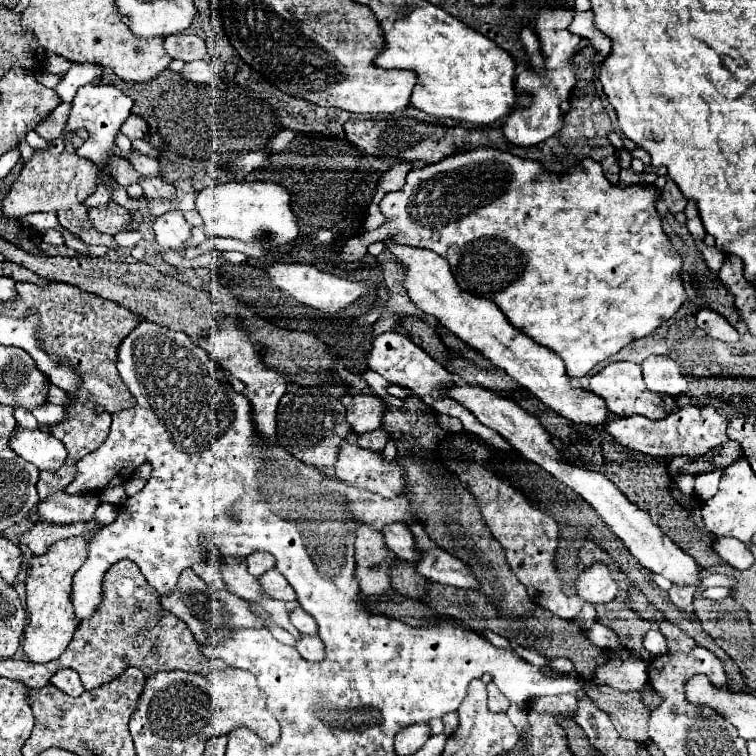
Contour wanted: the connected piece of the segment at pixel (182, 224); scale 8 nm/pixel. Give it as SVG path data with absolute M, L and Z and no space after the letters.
M178 211L164 213L154 221L156 241L166 249L182 249L184 241L190 237L190 229L192 225L186 223L184 215Z

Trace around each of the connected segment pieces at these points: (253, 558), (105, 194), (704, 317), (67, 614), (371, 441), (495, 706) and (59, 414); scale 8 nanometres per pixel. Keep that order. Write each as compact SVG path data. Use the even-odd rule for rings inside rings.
M250 553L250 557L246 557L248 561L248 571L254 577L260 577L264 571L274 567L274 557L270 553Z
M98 185L96 193L86 199L86 207L102 207L104 209L108 201L110 201L110 189L106 185Z
M700 309L696 313L696 323L700 329L704 329L710 337L726 341L726 343L736 343L738 341L738 333L736 329L718 313L710 311L710 309Z
M72 537L50 545L44 555L32 555L26 571L26 607L30 623L24 629L24 655L34 663L47 663L60 657L72 641L78 625L70 601L72 577L88 555L88 537Z
M376 429L372 433L358 437L358 445L364 449L370 449L370 451L384 451L386 441L388 441L388 433L384 429Z
M488 683L488 709L494 713L506 713L506 709L510 707L510 701L506 701L506 697L500 693L500 689L496 687L496 683Z
M44 403L38 409L32 411L32 415L38 419L40 425L54 425L60 419L64 419L64 407L62 405L52 405L52 403Z

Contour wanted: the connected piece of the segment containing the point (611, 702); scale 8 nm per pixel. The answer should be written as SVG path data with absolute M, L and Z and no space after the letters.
M592 685L584 687L586 695L600 705L604 713L614 715L614 727L616 731L626 737L634 739L638 743L646 743L648 737L648 715L650 711L644 709L642 703L642 691L636 693L618 693L610 687L598 687Z

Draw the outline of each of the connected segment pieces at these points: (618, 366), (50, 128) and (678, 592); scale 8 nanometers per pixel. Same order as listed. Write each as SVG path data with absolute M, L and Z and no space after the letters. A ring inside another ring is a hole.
M610 363L608 367L604 367L602 371L598 371L596 375L590 377L590 391L600 395L608 409L618 415L618 417L632 417L632 415L642 415L648 419L662 419L666 415L670 415L676 409L676 401L674 397L668 395L658 395L646 389L644 381L642 381L642 371L636 363Z
M62 103L58 105L58 109L54 109L54 113L50 113L50 117L46 117L46 121L38 123L38 129L34 129L42 139L46 141L54 141L62 135L64 127L66 127L66 119L70 113L70 103Z
M672 585L670 591L668 591L670 601L676 607L680 607L682 611L688 611L688 613L692 613L692 599L694 599L694 595L696 595L696 589L690 589L686 585L682 585L682 587L680 585Z

